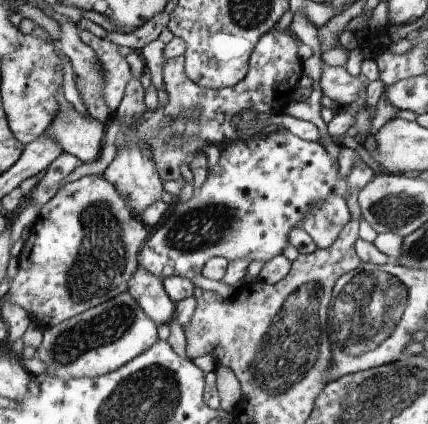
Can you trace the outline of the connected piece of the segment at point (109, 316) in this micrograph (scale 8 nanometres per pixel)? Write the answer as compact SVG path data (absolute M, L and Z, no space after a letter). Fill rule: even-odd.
M125 291L56 327L46 328L42 344L36 350L37 358L46 366L45 376L52 375L62 379L95 378L123 367L157 341L156 322L151 320L135 298Z

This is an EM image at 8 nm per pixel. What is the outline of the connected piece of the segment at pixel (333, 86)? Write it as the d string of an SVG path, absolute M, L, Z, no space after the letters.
M323 62L322 70L320 85L323 94L339 105L352 105L365 88L363 81L348 74L344 66L332 67Z

